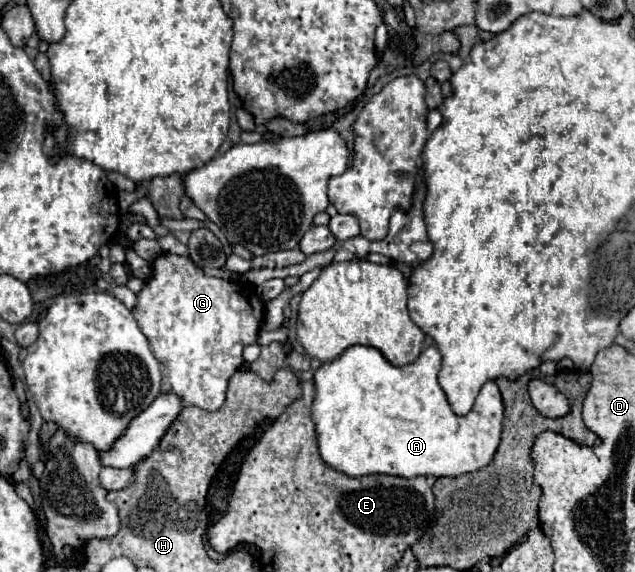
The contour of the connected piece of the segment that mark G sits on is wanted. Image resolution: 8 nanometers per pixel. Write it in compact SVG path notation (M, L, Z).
M167 252L153 262L151 278L137 292L133 316L147 336L155 358L161 362L161 392L177 394L185 406L195 404L203 410L219 410L225 402L229 378L243 366L243 348L257 340L263 322L263 300L253 290L249 294L229 280L207 276L191 258Z

